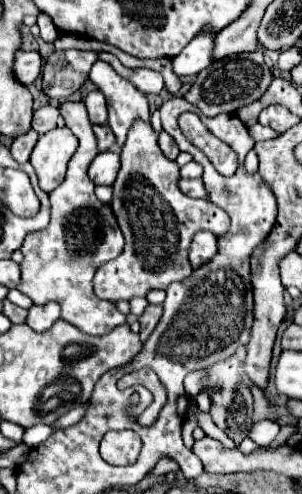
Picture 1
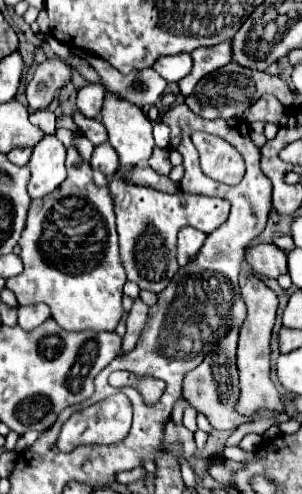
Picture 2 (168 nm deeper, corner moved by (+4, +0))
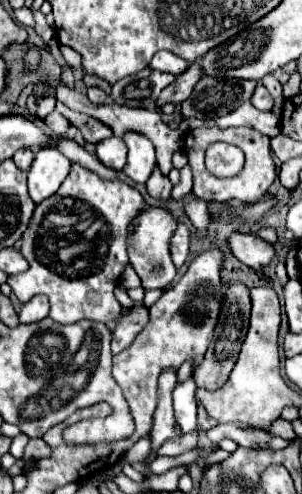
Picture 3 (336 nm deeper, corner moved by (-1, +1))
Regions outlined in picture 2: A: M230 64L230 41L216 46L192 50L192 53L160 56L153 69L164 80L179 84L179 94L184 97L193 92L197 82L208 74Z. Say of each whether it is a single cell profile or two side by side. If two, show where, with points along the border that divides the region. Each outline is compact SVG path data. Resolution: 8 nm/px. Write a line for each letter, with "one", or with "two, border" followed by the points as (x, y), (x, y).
A: two, border (191, 53), (191, 69), (176, 82)

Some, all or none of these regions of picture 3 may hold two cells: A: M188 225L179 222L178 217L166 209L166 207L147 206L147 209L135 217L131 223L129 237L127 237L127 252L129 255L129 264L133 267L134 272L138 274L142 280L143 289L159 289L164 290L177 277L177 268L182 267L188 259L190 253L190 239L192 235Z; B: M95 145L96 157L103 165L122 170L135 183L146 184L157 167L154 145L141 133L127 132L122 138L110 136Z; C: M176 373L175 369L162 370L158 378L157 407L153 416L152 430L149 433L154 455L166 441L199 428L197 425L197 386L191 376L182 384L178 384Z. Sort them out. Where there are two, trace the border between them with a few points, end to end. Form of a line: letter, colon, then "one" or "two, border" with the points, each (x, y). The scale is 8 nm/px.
A: two, border (179, 222), (169, 241), (171, 261), (177, 267)
B: two, border (122, 138), (127, 150), (126, 161), (121, 169)
C: two, border (177, 383), (172, 391), (173, 413), (178, 428), (183, 433)

